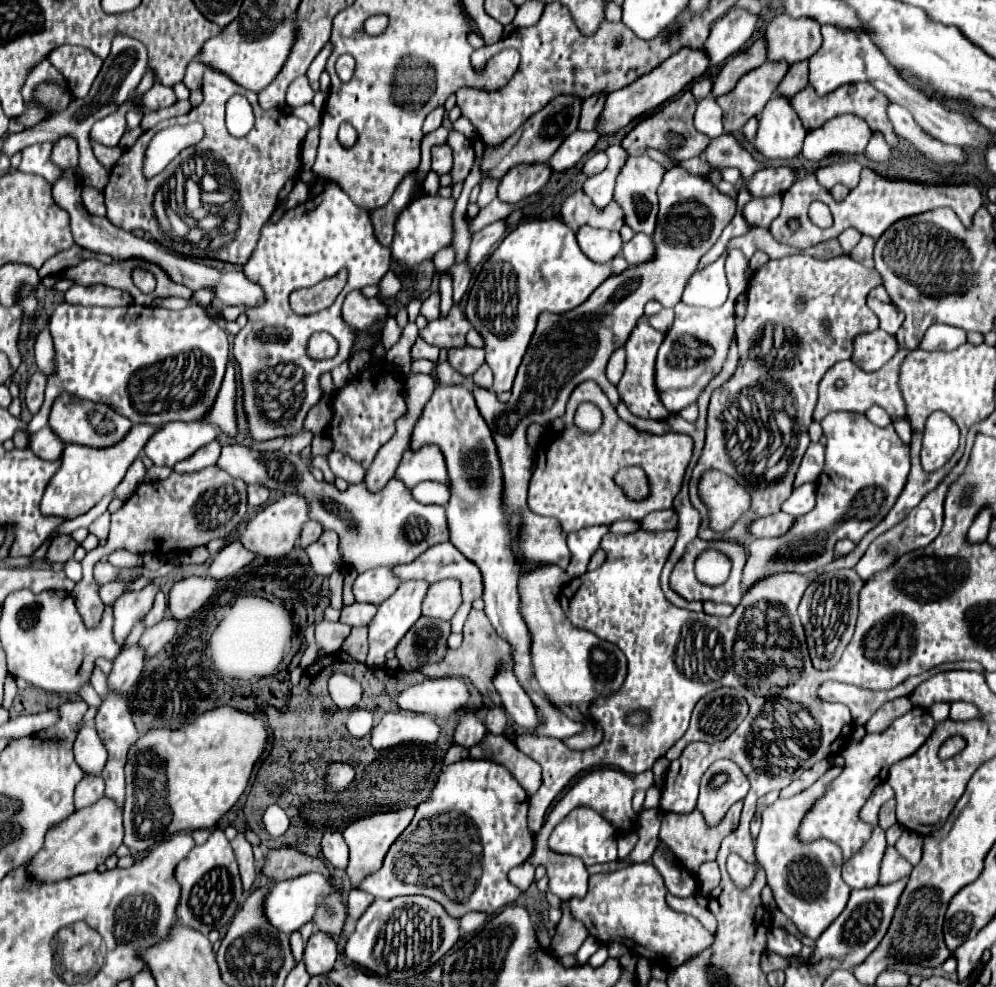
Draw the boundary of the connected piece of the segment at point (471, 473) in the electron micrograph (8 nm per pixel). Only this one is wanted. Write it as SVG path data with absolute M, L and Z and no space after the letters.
M436 386L432 398L426 402L420 418L416 420L410 436L410 448L422 448L426 444L436 444L444 454L452 490L450 500L446 504L450 542L482 572L482 600L486 604L484 612L490 618L494 630L512 644L514 674L544 716L544 724L536 732L552 738L582 734L586 728L584 722L574 722L564 714L556 712L554 706L540 696L536 684L528 682L532 678L530 636L520 616L520 600L516 590L518 564L514 564L514 556L510 556L510 528L506 528L506 518L502 516L502 464L498 460L498 450L492 432L484 422L480 410L476 408L472 392L466 386Z

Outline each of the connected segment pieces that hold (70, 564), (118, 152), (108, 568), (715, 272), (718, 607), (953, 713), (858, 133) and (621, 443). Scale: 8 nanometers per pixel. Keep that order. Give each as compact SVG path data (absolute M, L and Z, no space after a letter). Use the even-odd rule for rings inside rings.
M68 560L68 562L64 562L62 566L64 566L64 572L66 572L66 576L68 576L70 580L78 582L78 580L82 578L82 570L80 570L80 562L76 562L76 560Z
M90 140L90 144L92 144L92 150L94 150L97 160L108 170L116 164L116 160L122 155L122 150L118 146L108 148L108 146L102 146L94 140Z
M100 560L100 562L96 562L96 566L94 566L94 580L96 580L98 584L112 582L112 580L116 578L116 572L118 572L118 570L116 570L110 562Z
M722 254L716 262L708 264L704 270L694 272L682 296L684 304L698 306L698 308L718 308L726 302L726 296L728 296L726 258L727 254Z
M704 602L704 612L706 614L714 614L714 616L730 616L732 614L732 606L728 604L718 604L718 602Z
M954 702L950 706L950 718L952 720L970 720L970 718L976 718L976 716L978 716L976 706L972 706L968 702Z
M842 114L806 134L802 154L818 162L828 154L862 154L872 132L866 122L854 114Z
M582 382L570 395L563 423L560 418L556 419L538 445L538 464L530 480L528 504L534 514L558 519L566 534L588 526L612 524L616 520L642 520L650 512L672 508L672 500L680 492L688 462L692 458L692 438L674 432L634 432L634 426L626 424L616 414L616 408L610 404L608 396L596 382ZM583 402L596 404L604 414L604 424L594 434L580 432L572 422L578 404ZM626 466L638 466L646 472L650 484L646 498L630 500L614 482L614 474Z

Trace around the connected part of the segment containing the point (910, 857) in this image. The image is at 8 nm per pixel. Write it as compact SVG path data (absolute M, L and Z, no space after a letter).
M904 830L900 840L896 842L896 850L914 866L914 864L918 864L920 856L922 856L922 842L924 842L924 838L920 834Z

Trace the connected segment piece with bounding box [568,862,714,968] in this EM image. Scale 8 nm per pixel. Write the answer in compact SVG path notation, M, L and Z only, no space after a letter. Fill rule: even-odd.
M646 862L630 864L616 872L590 876L590 888L586 898L572 898L568 906L572 918L582 922L588 934L598 938L600 942L624 942L636 954L648 960L664 958L676 968L700 950L704 950L708 944L712 944L714 936L696 918L674 912L666 904L664 896L666 886L662 874L654 868L652 862Z

